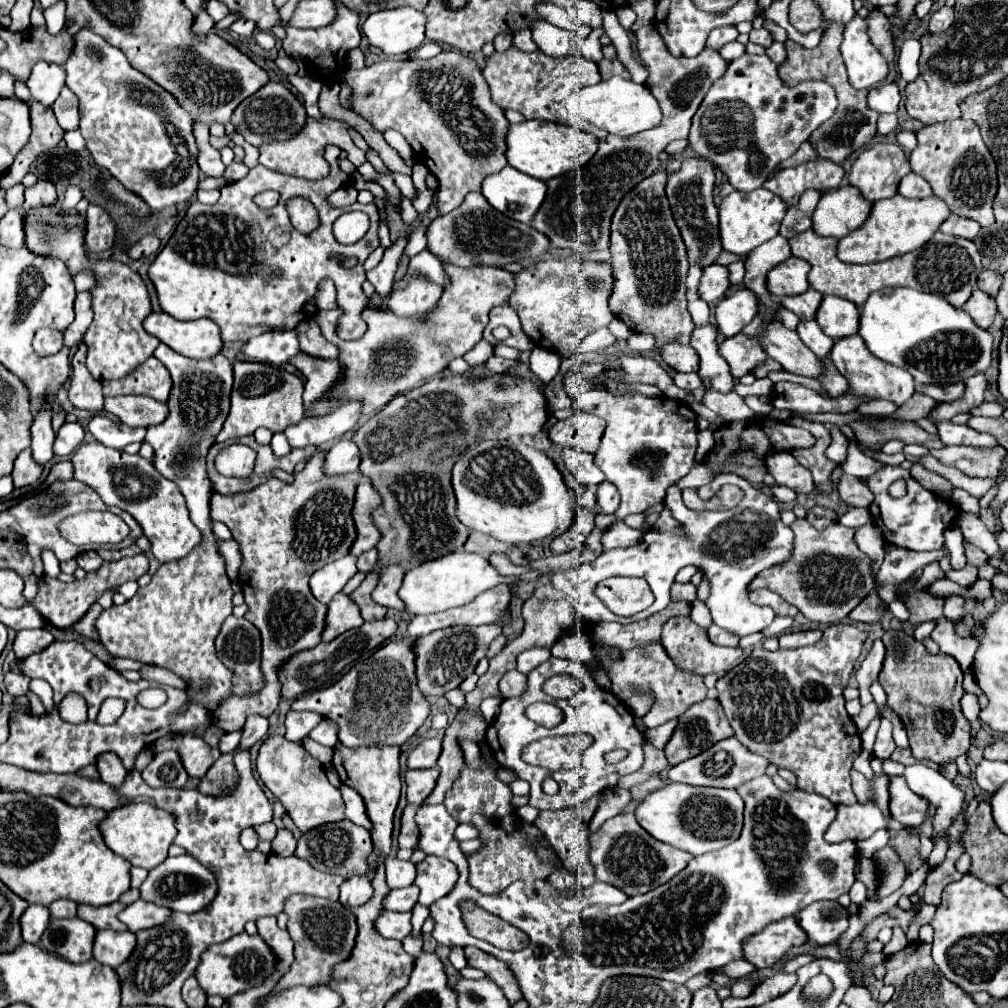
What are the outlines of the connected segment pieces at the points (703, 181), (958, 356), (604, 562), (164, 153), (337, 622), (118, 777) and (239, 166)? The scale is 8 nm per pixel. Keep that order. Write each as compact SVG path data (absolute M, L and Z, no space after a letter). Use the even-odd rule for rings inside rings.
M687 157L681 163L681 169L675 173L667 173L667 199L671 203L671 211L677 227L681 229L683 241L687 245L689 263L701 261L701 267L715 263L717 255L723 251L719 243L719 219L717 207L713 205L713 187L715 187L715 167L707 159Z
M895 287L869 295L859 313L859 335L867 349L913 375L917 383L955 383L983 373L991 363L993 337L945 299L917 289Z
M721 473L713 479L713 483L733 483L745 491L743 501L731 509L731 511L703 511L695 513L689 511L681 499L681 489L677 485L669 487L665 505L673 511L673 517L683 525L685 537L669 535L669 533L645 533L643 541L639 545L627 547L627 549L615 549L605 551L601 557L597 557L593 563L583 563L577 569L569 571L557 571L557 575L551 575L553 587L563 591L569 601L573 603L577 617L585 623L599 623L599 621L619 621L619 623L631 623L639 621L645 615L657 613L669 603L669 587L679 571L679 567L695 565L699 567L711 583L711 597L707 599L709 611L713 615L713 621L717 621L719 627L727 629L733 635L745 637L763 631L773 621L775 613L771 607L757 607L749 601L745 587L751 583L751 579L777 563L783 563L789 559L793 551L793 531L781 523L777 513L777 503L763 491L749 485L739 475L733 473ZM607 577L641 577L649 583L655 595L655 603L633 617L621 617L611 613L597 597L595 587L599 581Z
M83 27L75 35L73 51L63 67L67 71L67 87L79 97L79 131L89 153L127 191L139 195L157 211L187 201L195 191L201 203L219 199L219 191L197 189L197 145L187 111L179 107L171 93L135 71L117 47Z
M337 595L329 605L327 605L327 617L325 617L325 629L323 629L323 643L333 641L341 633L355 629L363 623L357 605L347 597L347 595Z
M105 753L105 755L97 755L97 769L101 779L105 779L105 783L113 785L113 787L121 787L123 779L125 779L125 767L121 765L119 757L113 753Z
M231 163L231 165L225 169L223 177L225 177L227 181L237 181L237 179L241 179L245 173L247 173L247 167L245 167L243 163Z

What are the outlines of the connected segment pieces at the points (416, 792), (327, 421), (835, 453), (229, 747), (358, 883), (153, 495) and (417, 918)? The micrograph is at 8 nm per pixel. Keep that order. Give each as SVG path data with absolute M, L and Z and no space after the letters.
M417 769L417 771L407 771L405 773L405 783L407 783L407 803L413 805L423 805L429 793L433 791L435 783L439 779L439 769Z
M349 403L327 417L301 419L297 425L287 427L285 435L291 447L305 447L305 445L321 447L323 443L333 441L351 431L359 423L359 419L361 419L361 405Z
M831 429L831 445L825 451L825 457L831 459L833 463L843 463L847 453L847 437L839 429Z
M241 731L221 735L221 739L219 739L219 749L221 753L227 754L229 751L233 751L233 749L239 745L239 739L241 739Z
M357 875L357 877L349 877L341 883L341 895L339 901L345 907L359 907L365 905L373 895L373 885L371 879L367 875Z
M97 441L77 447L71 461L75 467L75 477L79 481L95 489L109 507L119 507L133 515L133 519L143 527L145 537L151 541L151 553L161 563L185 557L201 541L199 529L189 519L185 497L173 481L165 479L153 467L151 461L143 459L141 455L109 449Z
M417 903L415 907L413 907L413 917L411 917L411 923L413 923L413 931L421 931L421 925L425 923L425 919L429 917L429 909L427 907L423 907L421 903Z

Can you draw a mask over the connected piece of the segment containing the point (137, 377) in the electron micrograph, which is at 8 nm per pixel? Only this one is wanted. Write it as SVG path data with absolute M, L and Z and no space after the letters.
M149 357L133 375L125 379L103 383L103 395L149 395L161 403L167 402L167 395L171 391L171 377L169 371L161 361Z

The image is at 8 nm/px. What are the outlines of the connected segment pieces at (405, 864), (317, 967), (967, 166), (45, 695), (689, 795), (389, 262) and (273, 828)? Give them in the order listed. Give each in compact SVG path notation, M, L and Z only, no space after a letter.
M397 857L385 859L385 873L387 873L387 885L391 889L407 887L415 881L415 865L409 861L401 861Z
M291 895L285 901L283 913L289 917L287 931L295 943L295 961L289 973L281 977L281 983L277 983L277 987L273 988L273 993L293 985L313 987L327 983L333 965L345 961L355 945L355 935L357 935L355 915L349 909L345 909L339 901L329 901L323 897L307 897L307 895Z
M955 119L955 121L945 121L945 123L935 123L935 125L923 127L921 131L917 131L917 147L911 151L909 163L911 163L911 171L921 175L931 185L933 195L943 199L951 213L973 219L981 227L991 227L995 223L991 205L993 205L993 199L997 193L997 171L995 171L995 161L979 135L977 123L965 121L965 119Z
M31 679L29 682L29 690L41 699L47 711L50 711L54 707L53 690L45 680Z
M669 783L651 791L635 809L637 823L657 841L683 849L691 855L717 851L741 835L743 799L735 789L709 789L683 783Z
M401 237L385 250L383 261L377 265L377 269L373 269L371 273L367 273L367 281L375 287L375 291L379 295L387 295L391 291L391 285L395 281L395 271L397 271L397 263L404 254L408 238Z
M273 821L263 825L253 825L253 829L259 835L259 841L273 841L277 837L277 825Z

